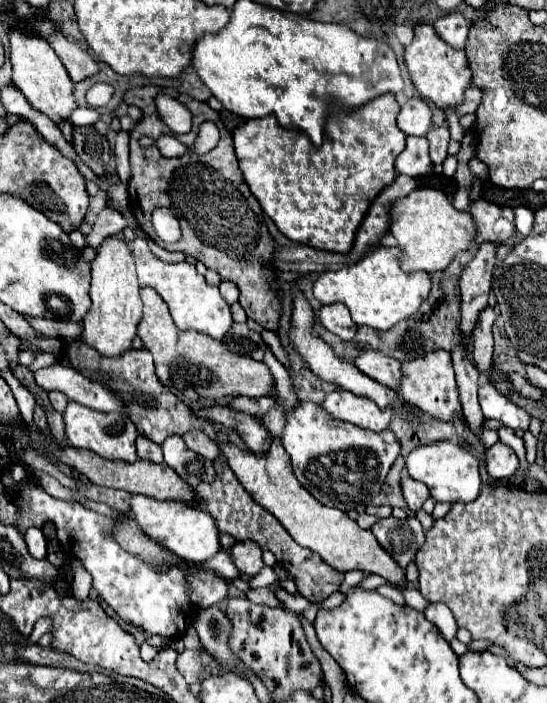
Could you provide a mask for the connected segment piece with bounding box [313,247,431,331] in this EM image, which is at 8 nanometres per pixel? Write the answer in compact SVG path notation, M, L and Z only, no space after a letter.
M377 247L355 265L339 271L325 271L313 283L313 295L321 305L343 303L357 325L367 325L379 331L391 329L401 319L413 315L431 289L431 277L425 271L405 273L399 263L399 247Z

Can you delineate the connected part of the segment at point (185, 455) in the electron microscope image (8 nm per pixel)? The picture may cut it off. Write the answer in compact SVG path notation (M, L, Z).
M171 435L163 441L165 463L189 485L197 487L201 481L211 481L215 477L213 463L195 455L187 449L185 441L179 435Z

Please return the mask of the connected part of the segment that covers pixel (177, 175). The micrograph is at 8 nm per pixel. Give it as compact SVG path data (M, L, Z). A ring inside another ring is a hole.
M135 87L129 89L123 97L127 105L137 105L143 111L143 117L135 123L131 129L131 179L129 179L129 207L133 215L137 217L139 227L157 241L167 251L181 251L187 257L195 257L201 261L207 269L217 271L221 279L233 281L239 291L239 303L245 309L247 317L263 325L265 329L275 331L279 321L279 301L273 287L275 275L271 275L271 251L275 251L275 243L267 231L265 225L265 213L249 187L245 185L245 179L241 175L241 169L237 165L237 157L233 151L233 135L225 129L221 117L217 111L211 111L211 107L203 101L197 101L189 95L181 95L173 89L161 89L161 87ZM159 91L165 91L173 99L181 101L185 107L189 107L193 115L193 127L185 135L173 133L157 115L155 109L155 95ZM203 121L213 121L221 131L219 145L205 153L197 155L193 151L199 125ZM147 135L153 141L161 135L173 135L177 137L185 147L187 153L183 157L167 159L159 153L157 145L149 149L139 149L139 137ZM155 207L169 207L173 215L179 219L181 225L181 239L177 243L165 243L157 237L153 225L151 225L151 213Z

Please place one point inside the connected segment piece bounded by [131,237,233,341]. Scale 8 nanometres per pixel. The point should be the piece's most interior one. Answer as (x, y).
(195, 305)

